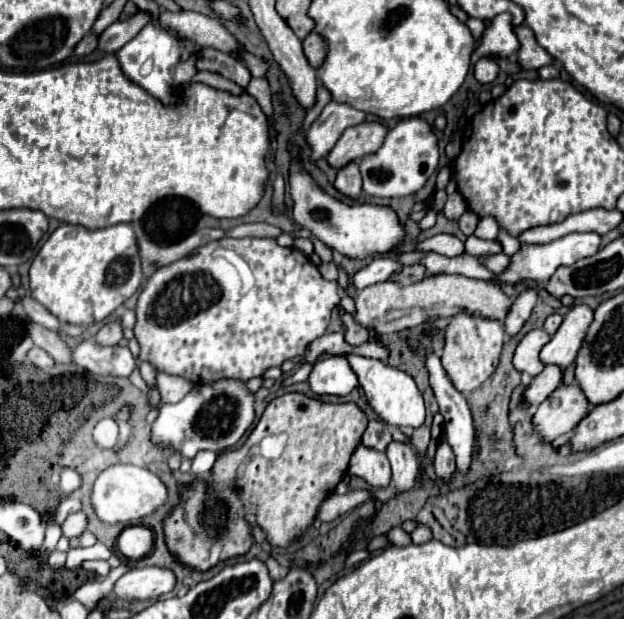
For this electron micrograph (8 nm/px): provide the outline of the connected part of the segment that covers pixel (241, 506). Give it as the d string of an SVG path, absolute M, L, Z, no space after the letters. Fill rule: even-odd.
M286 393L276 397L266 407L262 419L250 433L244 447L220 453L212 473L204 479L204 483L196 481L180 489L182 501L178 507L172 509L170 517L164 521L168 549L178 557L178 561L198 571L208 571L224 559L244 555L252 545L252 525L246 521L246 513L252 511L256 513L256 525L268 535L268 541L272 545L290 545L296 537L304 533L308 525L312 525L324 497L332 493L334 487L342 481L344 473L348 471L348 459L358 447L366 425L368 419L356 403L322 403L320 399L306 397L304 393ZM260 441L270 443L266 453L258 447Z

